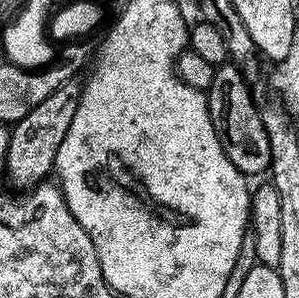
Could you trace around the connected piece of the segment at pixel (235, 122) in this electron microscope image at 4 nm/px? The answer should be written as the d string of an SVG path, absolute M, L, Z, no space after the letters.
M223 64L214 72L210 90L226 90L226 99L215 104L208 110L208 116L212 120L215 132L221 137L222 150L228 160L241 174L253 176L253 174L265 175L270 168L270 141L268 132L264 132L264 124L260 124L258 110L250 95L250 87L245 85L237 66Z

